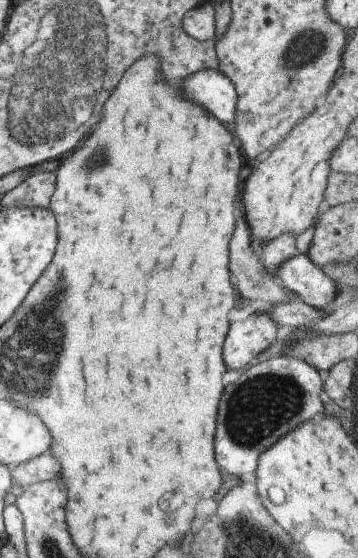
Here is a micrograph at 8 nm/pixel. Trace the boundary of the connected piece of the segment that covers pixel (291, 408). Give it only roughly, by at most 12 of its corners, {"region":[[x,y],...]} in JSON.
{"region":[[272,356],[223,386],[218,468],[249,478],[259,453],[322,415],[321,378]]}

